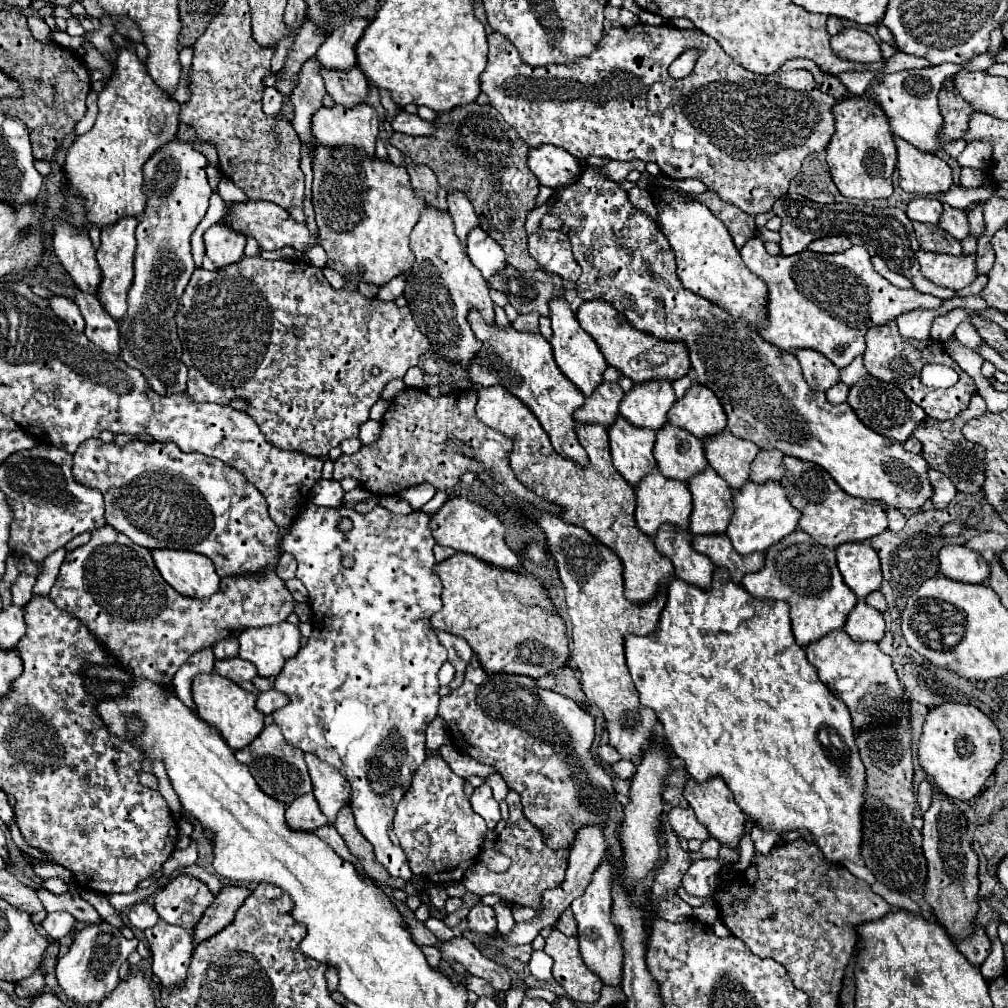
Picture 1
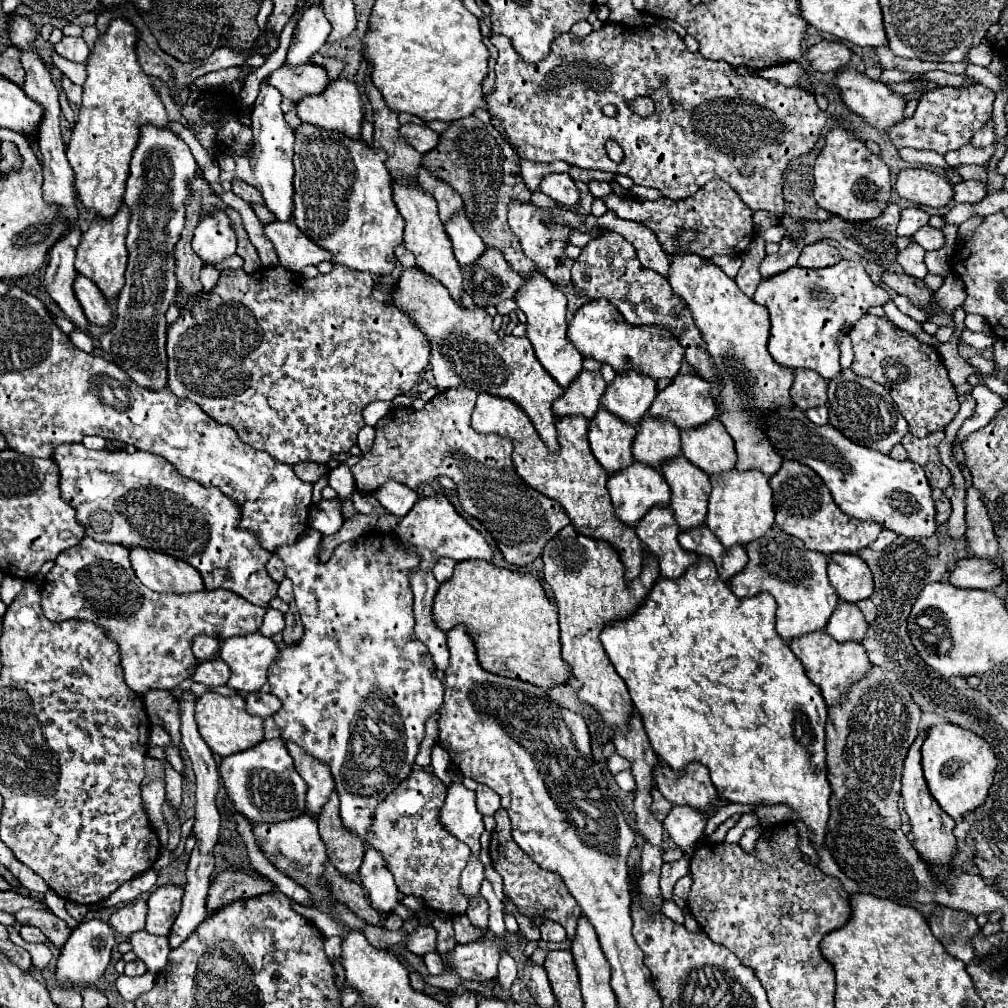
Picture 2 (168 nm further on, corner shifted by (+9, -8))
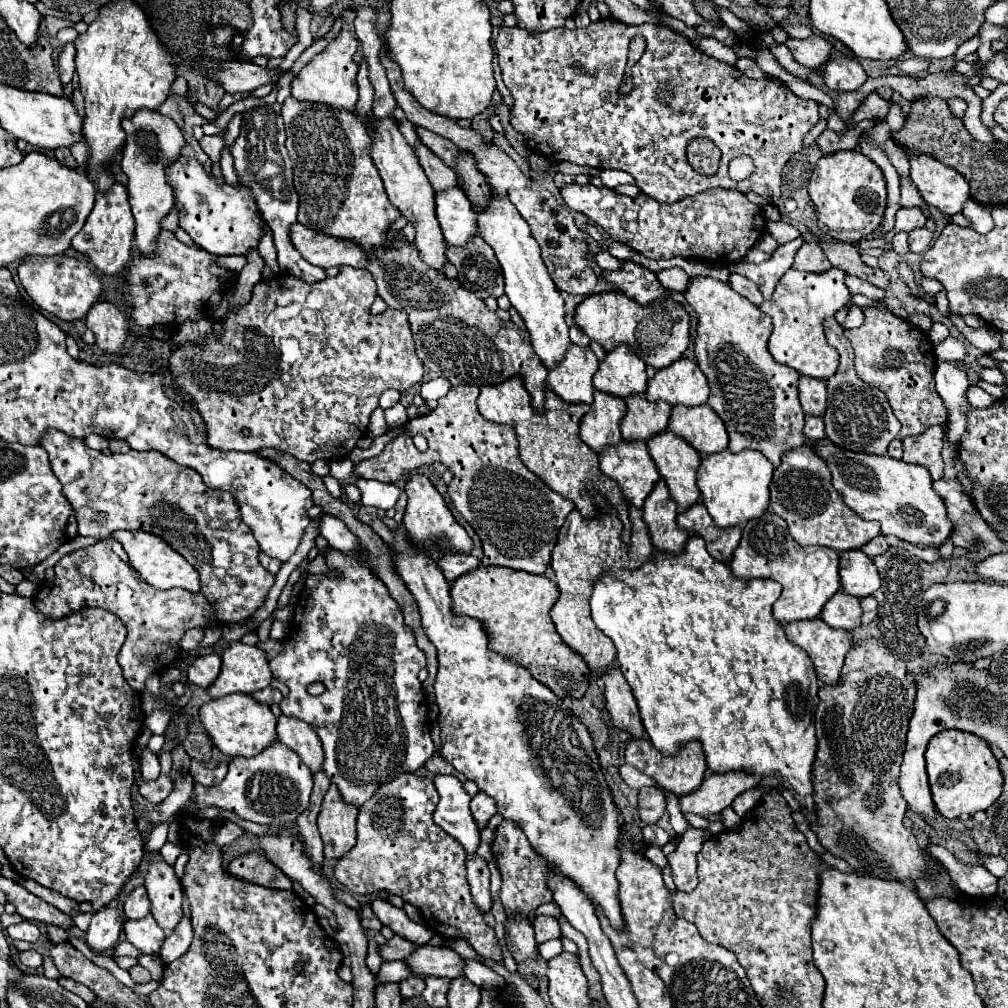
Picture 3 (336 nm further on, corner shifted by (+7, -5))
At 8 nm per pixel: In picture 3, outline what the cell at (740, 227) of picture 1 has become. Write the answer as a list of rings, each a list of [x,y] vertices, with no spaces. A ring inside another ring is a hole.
[[[566,185],[560,191],[572,211],[588,215],[612,241],[624,243],[648,259],[684,257],[730,265],[746,257],[766,225],[762,209],[750,203],[744,193],[730,189],[712,189],[674,203],[660,203],[644,193],[626,197],[614,189],[594,185]]]

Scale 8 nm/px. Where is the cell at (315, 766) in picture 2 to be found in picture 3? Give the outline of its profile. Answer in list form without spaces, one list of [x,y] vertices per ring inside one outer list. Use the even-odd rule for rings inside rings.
[[[280,715],[276,729],[278,729],[278,741],[282,741],[292,751],[296,751],[300,759],[312,769],[312,773],[316,773],[322,767],[324,763],[322,745],[318,735],[308,723],[302,723],[300,719],[294,717]]]

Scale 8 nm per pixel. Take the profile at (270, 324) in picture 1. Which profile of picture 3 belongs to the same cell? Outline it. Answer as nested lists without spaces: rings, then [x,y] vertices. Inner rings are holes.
[[[340,267],[340,273],[336,277],[326,277],[324,281],[312,283],[312,285],[304,283],[302,279],[298,279],[294,275],[280,273],[278,277],[270,279],[270,281],[260,281],[252,291],[252,299],[238,311],[230,311],[226,315],[222,337],[212,335],[210,339],[200,339],[198,345],[186,343],[186,345],[174,349],[168,359],[168,367],[174,375],[174,379],[178,381],[178,385],[182,387],[182,391],[186,391],[198,405],[198,413],[202,415],[202,419],[206,421],[206,427],[208,427],[206,443],[212,449],[222,449],[222,451],[258,451],[264,447],[272,447],[272,449],[290,453],[296,459],[306,461],[306,463],[314,463],[316,459],[332,461],[332,459],[348,457],[350,451],[356,447],[356,441],[366,435],[368,419],[370,419],[372,411],[378,407],[378,397],[386,389],[398,389],[400,393],[406,393],[408,389],[412,389],[416,383],[422,381],[422,373],[424,373],[424,369],[422,369],[424,365],[414,353],[414,341],[412,341],[410,325],[408,325],[408,315],[404,311],[392,311],[392,309],[386,309],[380,315],[370,315],[370,305],[374,303],[374,297],[376,297],[374,279],[364,269]],[[244,429],[250,431],[248,437],[242,433]]]

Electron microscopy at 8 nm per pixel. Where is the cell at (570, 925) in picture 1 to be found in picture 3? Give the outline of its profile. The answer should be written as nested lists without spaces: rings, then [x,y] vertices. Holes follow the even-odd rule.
[[[538,915],[538,917],[534,917],[532,927],[536,931],[536,941],[538,943],[544,943],[548,939],[558,939],[562,935],[558,921],[554,917],[550,917],[550,915]]]

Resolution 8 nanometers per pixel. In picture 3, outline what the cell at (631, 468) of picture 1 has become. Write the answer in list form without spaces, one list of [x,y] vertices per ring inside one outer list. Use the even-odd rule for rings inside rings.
[[[594,391],[594,403],[580,421],[580,439],[596,453],[600,453],[606,445],[618,445],[622,441],[620,419],[624,413],[624,399],[614,399],[614,395]]]

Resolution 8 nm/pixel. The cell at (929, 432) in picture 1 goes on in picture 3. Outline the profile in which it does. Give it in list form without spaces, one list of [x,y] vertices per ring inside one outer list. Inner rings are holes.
[[[930,427],[922,435],[906,437],[902,443],[904,443],[902,461],[926,467],[934,481],[942,477],[942,469],[944,469],[944,463],[940,457],[942,427]]]

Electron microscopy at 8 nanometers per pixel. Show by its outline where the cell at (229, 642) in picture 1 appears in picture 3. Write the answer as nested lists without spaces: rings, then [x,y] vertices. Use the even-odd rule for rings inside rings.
[[[190,629],[190,631],[186,631],[186,635],[182,635],[182,639],[180,639],[180,649],[184,649],[184,651],[194,651],[194,649],[198,649],[200,647],[200,641],[204,639],[204,631],[202,629]]]

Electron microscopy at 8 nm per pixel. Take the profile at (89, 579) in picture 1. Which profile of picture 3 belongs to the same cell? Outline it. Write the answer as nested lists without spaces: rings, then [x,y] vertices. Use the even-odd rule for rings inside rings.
[[[114,539],[98,541],[96,545],[82,547],[64,555],[54,565],[54,571],[56,575],[52,583],[44,583],[34,597],[38,611],[50,619],[62,619],[80,607],[100,607],[116,613],[128,629],[128,637],[120,649],[118,663],[124,671],[126,681],[136,691],[144,689],[150,673],[164,669],[178,655],[178,641],[186,629],[216,623],[214,609],[202,593],[190,593],[184,589],[160,591],[148,585],[138,575],[138,571],[132,569],[126,551]]]

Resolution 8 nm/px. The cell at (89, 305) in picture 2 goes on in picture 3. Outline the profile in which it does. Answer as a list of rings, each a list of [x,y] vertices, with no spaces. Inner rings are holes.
[[[100,301],[88,311],[86,327],[94,333],[96,345],[106,353],[120,353],[130,329],[124,313],[108,301]]]

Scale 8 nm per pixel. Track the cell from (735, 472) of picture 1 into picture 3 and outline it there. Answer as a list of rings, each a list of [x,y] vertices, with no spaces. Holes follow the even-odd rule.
[[[672,407],[670,431],[684,437],[698,453],[718,453],[728,447],[722,419],[708,407]]]

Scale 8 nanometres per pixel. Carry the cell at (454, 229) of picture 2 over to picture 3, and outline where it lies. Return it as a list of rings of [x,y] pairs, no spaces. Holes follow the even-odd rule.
[[[450,187],[450,191],[436,191],[436,219],[448,245],[462,247],[476,235],[476,211],[466,199],[462,187]]]

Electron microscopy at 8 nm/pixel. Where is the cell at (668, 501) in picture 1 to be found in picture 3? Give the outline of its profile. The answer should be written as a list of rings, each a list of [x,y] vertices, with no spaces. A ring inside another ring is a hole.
[[[622,441],[618,447],[606,447],[606,451],[602,451],[598,457],[602,473],[618,481],[624,497],[634,507],[642,507],[644,499],[660,479],[646,443]]]

